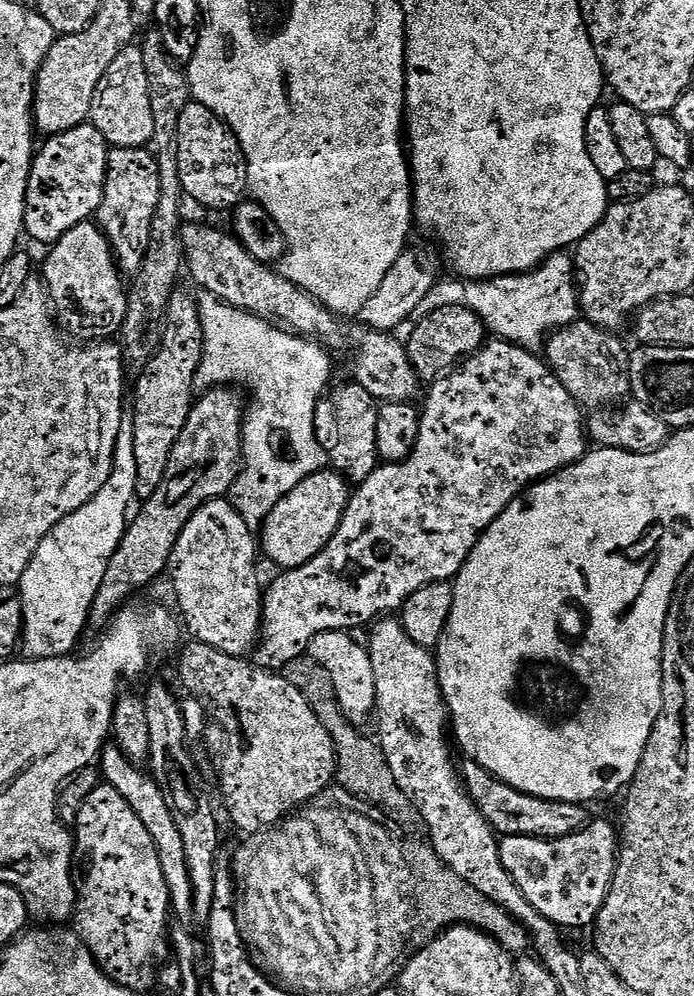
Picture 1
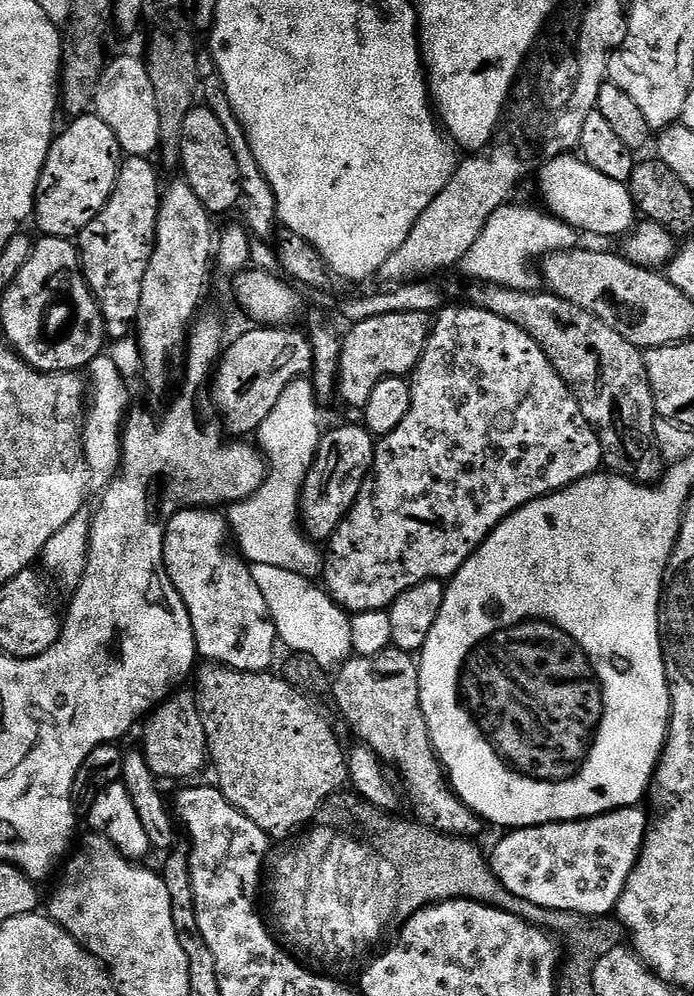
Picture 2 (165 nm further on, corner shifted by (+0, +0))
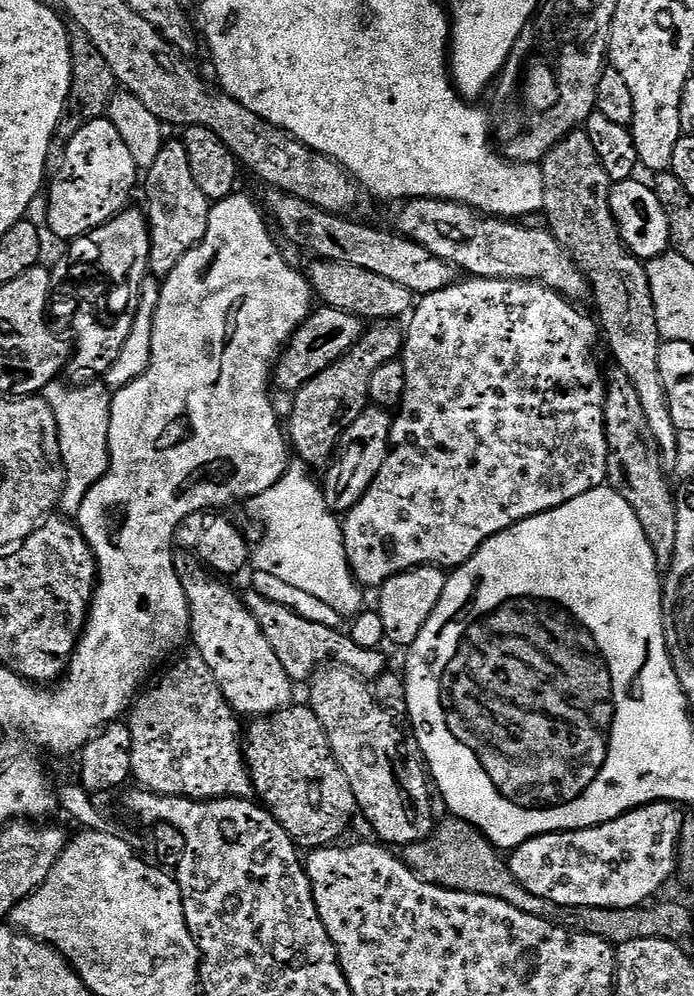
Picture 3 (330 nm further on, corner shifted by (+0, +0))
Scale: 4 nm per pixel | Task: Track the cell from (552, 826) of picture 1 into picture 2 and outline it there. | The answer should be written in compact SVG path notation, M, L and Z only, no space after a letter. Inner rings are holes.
M389 647L373 657L353 655L335 672L330 680L330 696L336 699L337 710L360 739L357 741L394 769L402 781L407 803L412 803L411 815L444 835L478 837L482 827L480 816L456 797L444 765L432 748L420 705L420 666L413 653Z

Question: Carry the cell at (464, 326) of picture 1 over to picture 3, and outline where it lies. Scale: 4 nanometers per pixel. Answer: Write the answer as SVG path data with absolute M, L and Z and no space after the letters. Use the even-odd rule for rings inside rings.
M376 322L365 327L351 350L338 358L338 362L322 370L322 374L310 378L310 382L306 382L306 386L291 397L292 413L288 420L286 416L286 436L291 451L309 468L327 469L341 434L369 407L370 378L374 378L378 366L386 366L386 362L397 359L403 353L404 338L401 325L396 322Z

